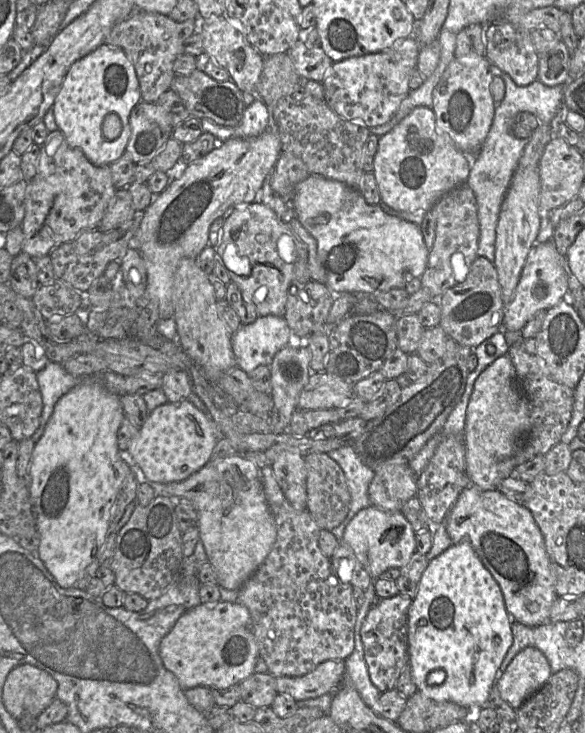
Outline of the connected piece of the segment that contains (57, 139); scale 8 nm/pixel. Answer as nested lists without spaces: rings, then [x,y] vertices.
[[[61,130],[49,132],[41,145],[36,174],[28,182],[25,191],[22,252],[32,258],[49,255],[53,249],[65,242],[74,240],[82,232],[98,228],[116,190],[112,183],[109,165],[94,165],[80,149],[72,148],[67,143]]]

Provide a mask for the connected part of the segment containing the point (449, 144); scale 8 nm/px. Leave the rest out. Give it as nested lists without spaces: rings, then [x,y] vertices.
[[[418,106],[391,131],[379,137],[373,173],[381,201],[397,211],[428,211],[446,193],[466,183],[471,170],[472,158],[463,153],[452,139],[437,127],[432,108]]]

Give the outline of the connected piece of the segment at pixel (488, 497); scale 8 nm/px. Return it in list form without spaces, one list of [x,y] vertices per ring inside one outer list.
[[[470,485],[459,495],[446,517],[445,524],[452,544],[469,543],[495,578],[503,593],[505,607],[510,616],[532,627],[550,623],[552,607],[559,598],[555,590],[556,579],[546,552],[543,534],[527,507],[512,501],[498,490],[483,491]]]

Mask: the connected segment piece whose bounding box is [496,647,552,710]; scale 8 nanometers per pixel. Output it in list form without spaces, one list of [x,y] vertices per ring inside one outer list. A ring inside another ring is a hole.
[[[535,647],[521,650],[496,681],[501,698],[513,709],[520,706],[551,677],[550,665],[544,654]]]

